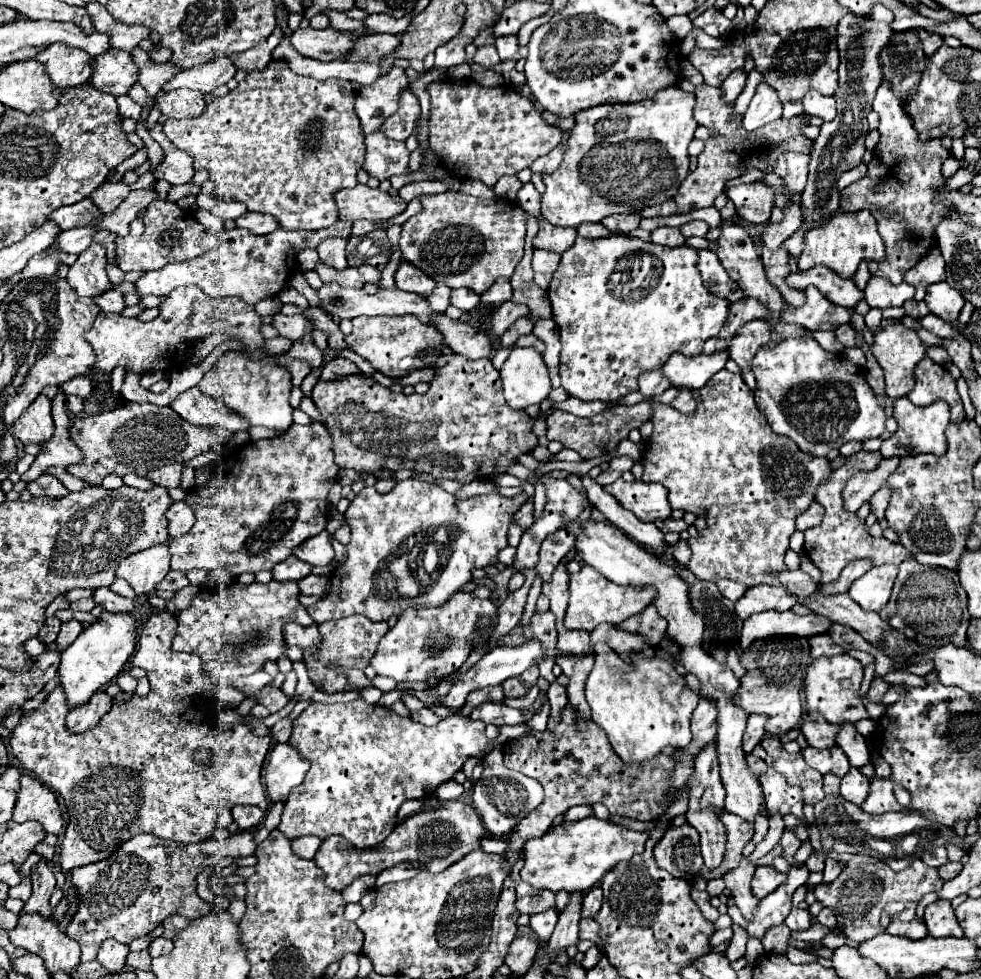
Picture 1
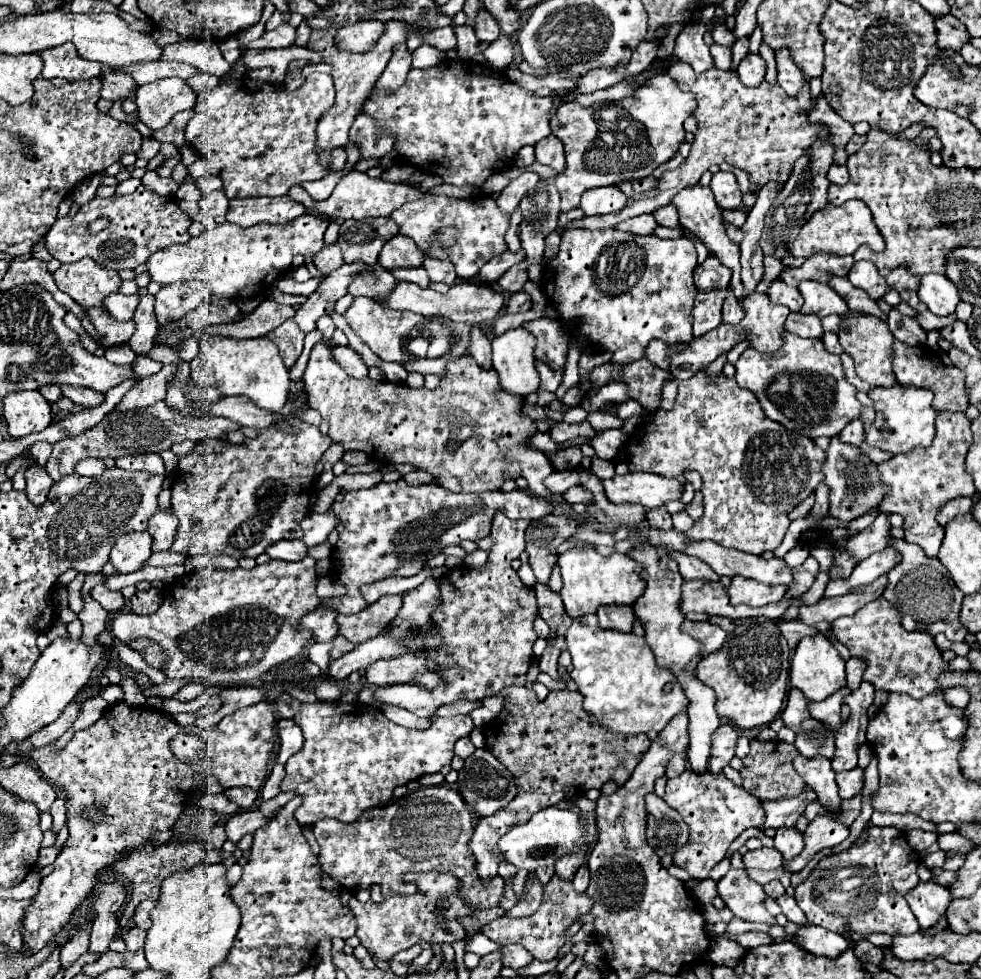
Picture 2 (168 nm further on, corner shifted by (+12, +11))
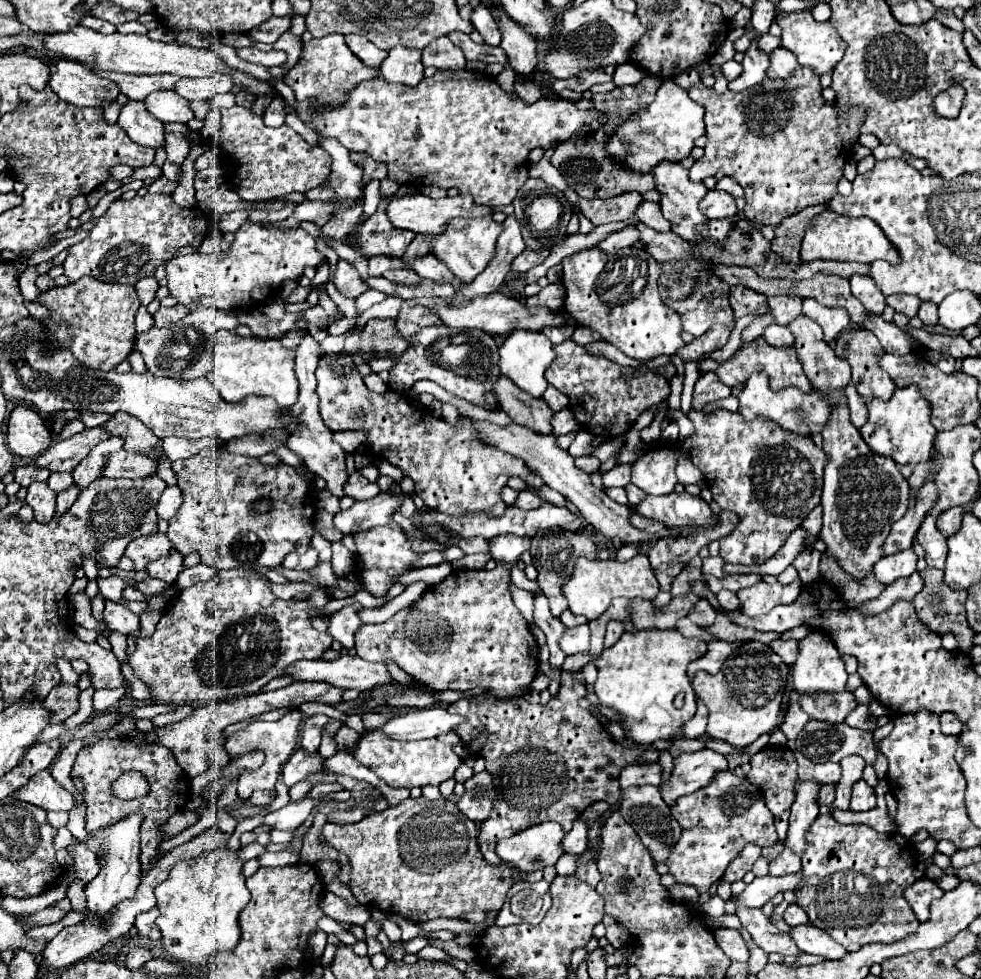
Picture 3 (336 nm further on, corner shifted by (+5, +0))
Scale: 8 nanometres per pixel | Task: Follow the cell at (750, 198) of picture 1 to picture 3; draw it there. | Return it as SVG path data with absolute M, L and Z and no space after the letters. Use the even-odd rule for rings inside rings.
M715 189L703 197L701 209L709 219L723 219L723 217L731 217L737 213L737 203L731 193Z

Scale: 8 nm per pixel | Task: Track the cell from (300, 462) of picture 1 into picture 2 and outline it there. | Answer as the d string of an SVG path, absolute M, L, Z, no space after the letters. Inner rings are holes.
M296 422L298 434L288 434L280 428L262 430L258 438L246 440L238 446L224 440L202 440L194 446L194 452L180 458L174 484L172 484L172 514L178 518L174 544L170 550L194 556L234 556L234 558L256 558L268 546L280 540L300 540L302 518L310 512L310 500L316 492L314 466L332 444L330 436L320 434L316 426Z

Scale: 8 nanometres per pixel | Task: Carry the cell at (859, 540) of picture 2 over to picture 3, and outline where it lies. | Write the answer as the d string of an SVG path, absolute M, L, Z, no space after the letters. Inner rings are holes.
M925 483L925 487L919 491L919 499L911 505L911 509L905 513L905 517L901 517L899 521L893 523L891 533L887 535L885 543L883 543L883 555L893 555L905 549L911 549L913 537L925 517L925 513L933 507L937 499L937 489L933 489L933 483Z

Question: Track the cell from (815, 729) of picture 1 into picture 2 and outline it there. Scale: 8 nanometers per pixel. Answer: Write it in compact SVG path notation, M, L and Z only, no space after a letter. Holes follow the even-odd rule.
M792 688L788 692L788 702L786 702L786 708L782 712L782 720L784 720L786 728L790 728L790 730L796 732L800 728L800 722L810 716L806 702L808 700L804 698L804 694L798 688Z

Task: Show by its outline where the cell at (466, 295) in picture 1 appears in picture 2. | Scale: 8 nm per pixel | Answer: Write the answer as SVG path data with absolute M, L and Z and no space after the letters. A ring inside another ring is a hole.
M424 258L422 266L426 268L426 272L428 272L432 282L444 282L444 284L452 286L458 280L450 260L430 260L430 258Z

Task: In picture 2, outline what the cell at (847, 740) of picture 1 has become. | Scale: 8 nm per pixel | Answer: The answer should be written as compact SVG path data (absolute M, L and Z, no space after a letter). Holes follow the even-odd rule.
M838 690L838 694L832 694L830 698L826 698L826 702L808 702L810 704L810 716L826 722L834 728L842 726L842 718L840 718L840 706L842 706L842 698L846 696L846 690Z

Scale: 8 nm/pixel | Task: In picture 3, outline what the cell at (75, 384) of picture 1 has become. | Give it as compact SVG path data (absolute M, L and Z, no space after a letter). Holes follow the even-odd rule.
M113 413L109 421L101 425L105 431L125 437L123 449L129 453L147 453L151 455L151 447L159 443L159 439L141 423L137 417L129 413Z

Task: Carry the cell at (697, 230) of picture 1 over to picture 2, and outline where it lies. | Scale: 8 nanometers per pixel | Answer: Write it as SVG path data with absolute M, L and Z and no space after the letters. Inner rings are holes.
M660 206L658 210L654 210L654 220L660 226L668 226L668 228L678 228L678 212L674 206Z

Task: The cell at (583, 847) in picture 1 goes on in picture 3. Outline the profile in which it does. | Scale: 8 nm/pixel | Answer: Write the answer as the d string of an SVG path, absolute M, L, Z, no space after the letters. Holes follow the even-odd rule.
M547 821L541 825L533 825L505 841L497 843L497 855L515 865L523 873L533 873L545 869L547 865L555 865L563 851L565 831L561 825Z

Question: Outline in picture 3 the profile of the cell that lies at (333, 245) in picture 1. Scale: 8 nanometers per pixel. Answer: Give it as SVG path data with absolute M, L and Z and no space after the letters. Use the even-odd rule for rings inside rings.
M343 259L337 261L337 269L335 269L333 277L331 277L331 283L349 299L357 299L363 291L369 289L367 283L359 277L357 269L351 263L343 261Z

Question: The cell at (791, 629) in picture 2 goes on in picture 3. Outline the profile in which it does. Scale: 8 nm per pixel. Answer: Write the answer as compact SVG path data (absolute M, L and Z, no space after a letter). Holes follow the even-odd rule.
M775 639L775 641L771 641L771 647L773 647L773 651L777 651L783 657L783 661L787 665L793 665L799 655L799 641L797 639L787 639L787 641Z

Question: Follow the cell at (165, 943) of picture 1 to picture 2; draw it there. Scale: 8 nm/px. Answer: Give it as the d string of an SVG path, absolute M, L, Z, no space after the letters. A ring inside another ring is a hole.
M130 928L126 930L126 934L122 936L122 940L126 942L126 950L134 952L134 950L140 950L144 946L144 940L146 940L146 932L142 928Z

